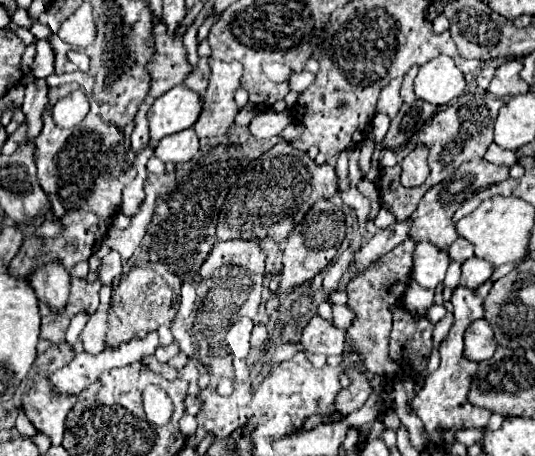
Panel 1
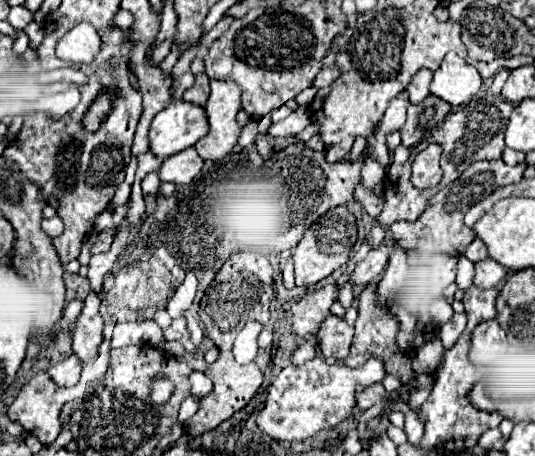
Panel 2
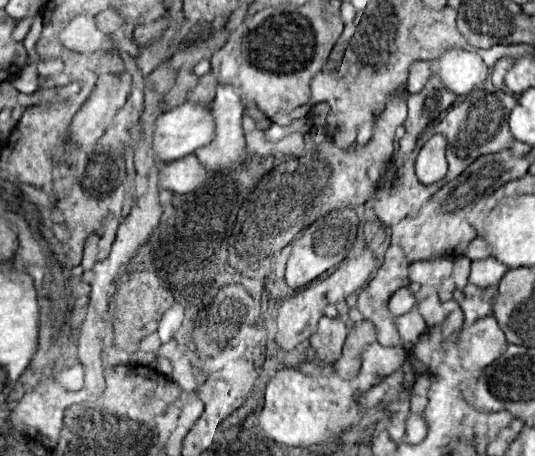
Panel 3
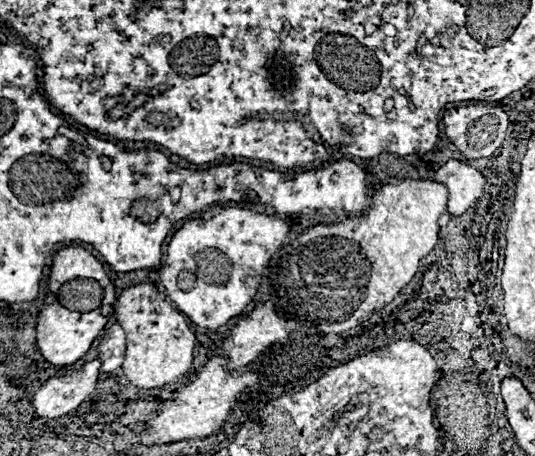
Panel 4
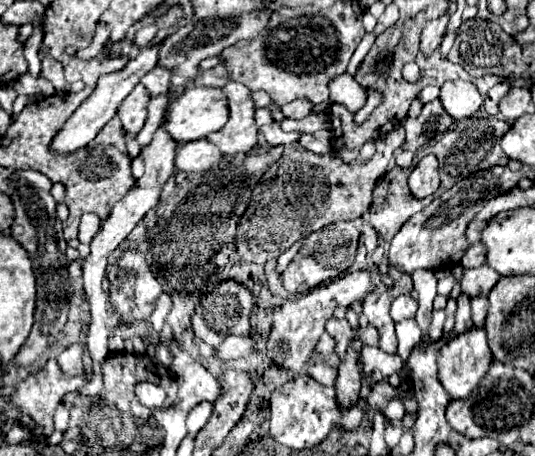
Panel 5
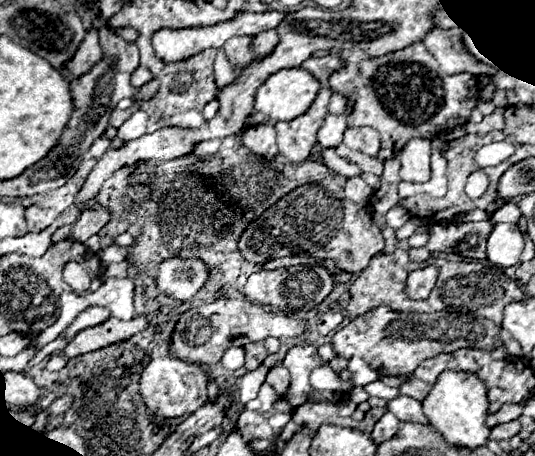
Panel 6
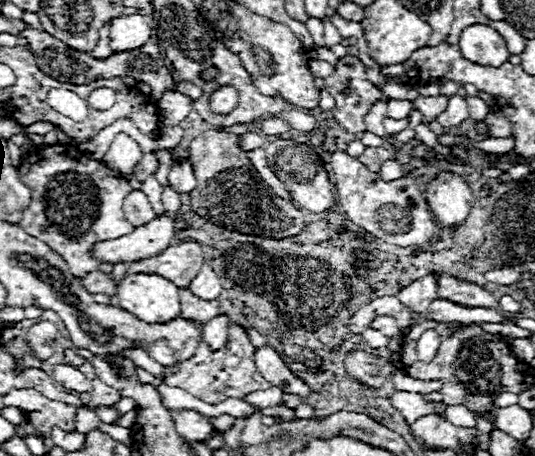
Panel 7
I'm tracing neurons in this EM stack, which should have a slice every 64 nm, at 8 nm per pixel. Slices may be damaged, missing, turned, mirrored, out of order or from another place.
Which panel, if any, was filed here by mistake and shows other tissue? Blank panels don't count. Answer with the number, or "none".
4

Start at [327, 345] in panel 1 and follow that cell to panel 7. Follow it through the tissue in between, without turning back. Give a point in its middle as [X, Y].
[373, 156]

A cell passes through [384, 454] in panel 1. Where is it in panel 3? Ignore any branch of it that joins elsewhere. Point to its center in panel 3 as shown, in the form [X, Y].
[384, 447]

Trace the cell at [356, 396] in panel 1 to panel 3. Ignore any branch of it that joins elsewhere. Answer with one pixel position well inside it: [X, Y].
[371, 398]

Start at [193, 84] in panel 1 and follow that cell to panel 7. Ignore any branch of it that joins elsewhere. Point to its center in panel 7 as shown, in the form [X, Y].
[96, 282]

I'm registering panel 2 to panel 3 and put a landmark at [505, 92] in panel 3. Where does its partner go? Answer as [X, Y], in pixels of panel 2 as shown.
[504, 103]

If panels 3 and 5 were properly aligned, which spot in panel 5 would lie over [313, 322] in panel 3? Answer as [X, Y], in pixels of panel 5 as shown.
[318, 325]

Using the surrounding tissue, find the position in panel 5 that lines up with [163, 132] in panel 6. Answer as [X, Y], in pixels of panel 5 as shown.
[114, 212]

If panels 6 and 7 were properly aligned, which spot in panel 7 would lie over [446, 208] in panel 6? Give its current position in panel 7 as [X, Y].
[138, 104]

